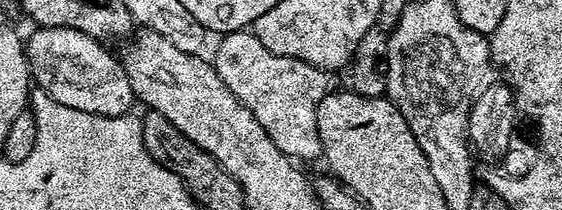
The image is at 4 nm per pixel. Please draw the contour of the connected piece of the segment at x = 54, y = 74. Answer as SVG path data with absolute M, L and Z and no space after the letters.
M39 27L25 41L33 83L60 106L84 110L97 116L125 116L136 104L126 65L109 52L107 45L88 34L71 28Z

